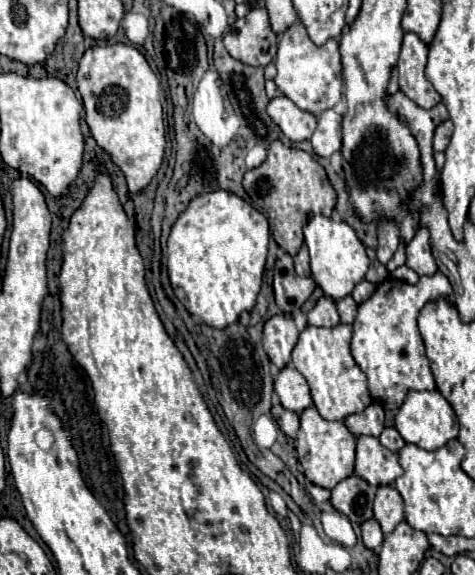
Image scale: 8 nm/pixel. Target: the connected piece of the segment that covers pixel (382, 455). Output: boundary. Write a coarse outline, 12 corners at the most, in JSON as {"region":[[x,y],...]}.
{"region":[[359,436],[355,474],[387,486],[403,474],[379,438]]}

